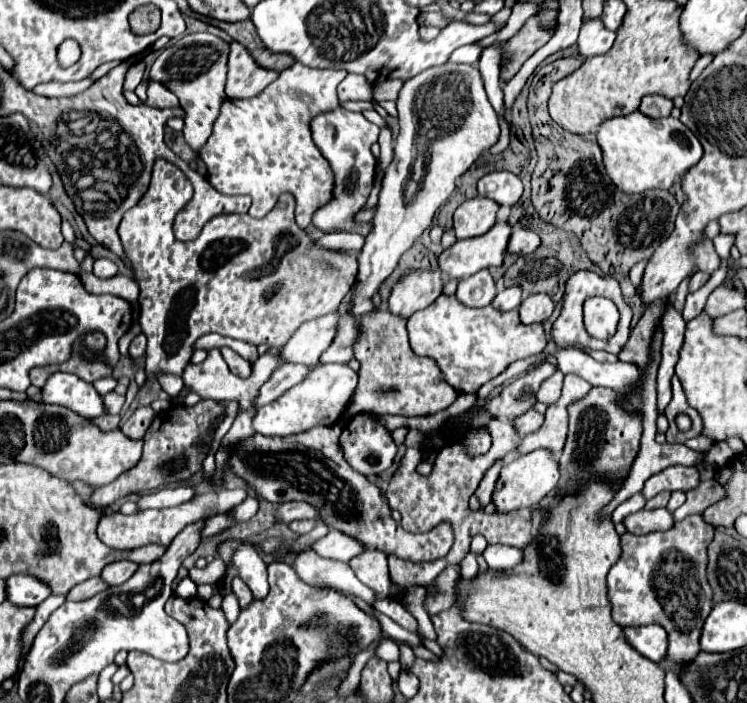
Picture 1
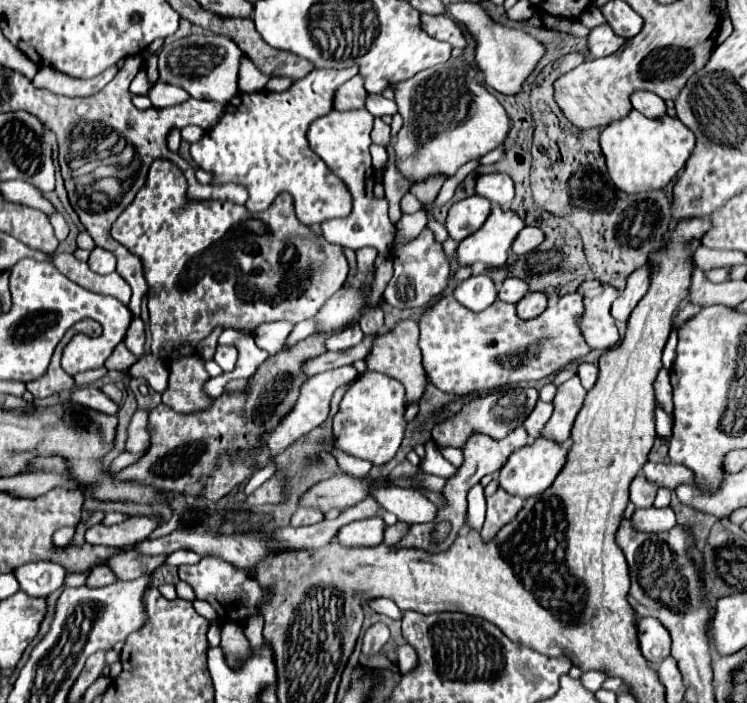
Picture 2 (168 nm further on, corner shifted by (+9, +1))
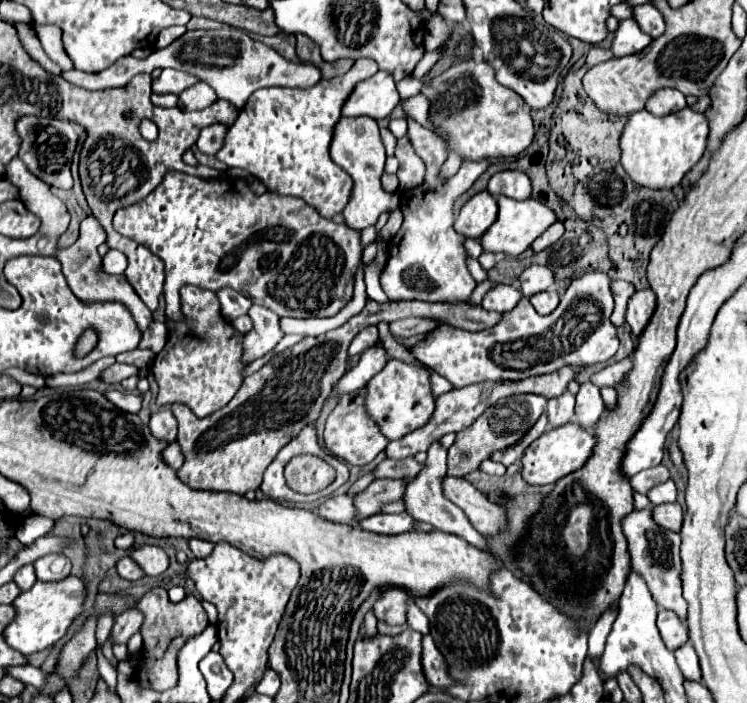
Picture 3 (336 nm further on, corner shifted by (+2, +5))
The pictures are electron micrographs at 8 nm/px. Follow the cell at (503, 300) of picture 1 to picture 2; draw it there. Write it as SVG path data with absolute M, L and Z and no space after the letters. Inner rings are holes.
M507 278L499 290L499 300L505 302L519 302L529 292L529 284L521 278Z

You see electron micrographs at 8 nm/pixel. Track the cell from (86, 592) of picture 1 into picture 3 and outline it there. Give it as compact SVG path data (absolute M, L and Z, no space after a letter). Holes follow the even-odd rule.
M128 556L122 558L122 560L118 560L116 572L118 572L122 578L126 578L126 580L138 580L138 578L144 576L144 572L138 568L138 564L136 564L132 558L128 558Z

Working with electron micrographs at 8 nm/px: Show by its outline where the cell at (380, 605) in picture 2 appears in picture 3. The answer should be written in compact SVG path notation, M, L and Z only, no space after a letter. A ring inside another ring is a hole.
M408 600L408 616L406 616L406 624L412 630L418 630L422 634L428 634L428 618L420 612L420 608L416 608L414 600Z

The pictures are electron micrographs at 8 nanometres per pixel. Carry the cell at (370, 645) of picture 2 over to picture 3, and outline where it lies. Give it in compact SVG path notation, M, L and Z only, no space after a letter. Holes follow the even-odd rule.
M384 588L380 592L380 598L374 606L374 616L380 622L386 622L390 626L400 626L406 622L406 600L408 600L408 592L400 590L400 588Z

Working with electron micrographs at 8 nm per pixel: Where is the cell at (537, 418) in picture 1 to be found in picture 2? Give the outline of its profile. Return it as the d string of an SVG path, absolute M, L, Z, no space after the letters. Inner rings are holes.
M537 402L535 410L529 414L529 420L525 420L525 430L529 432L529 442L533 442L535 438L539 438L541 428L549 422L553 414L553 404L551 402Z

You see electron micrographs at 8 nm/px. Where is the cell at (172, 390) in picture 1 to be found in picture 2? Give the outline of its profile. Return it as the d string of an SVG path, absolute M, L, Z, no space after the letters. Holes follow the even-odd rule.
M153 354L141 356L127 370L127 376L129 378L145 378L155 392L163 392L163 388L167 386L167 366L161 358L153 356Z

